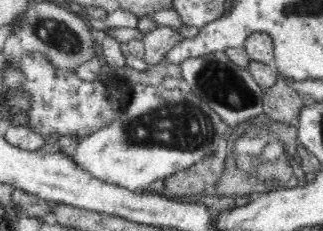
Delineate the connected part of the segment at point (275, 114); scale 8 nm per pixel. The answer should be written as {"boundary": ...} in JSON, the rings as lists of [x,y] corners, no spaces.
{"boundary":[[[278,76],[276,85],[263,93],[262,107],[264,115],[275,122],[297,123],[307,100],[300,93],[287,86],[285,79]]]}

